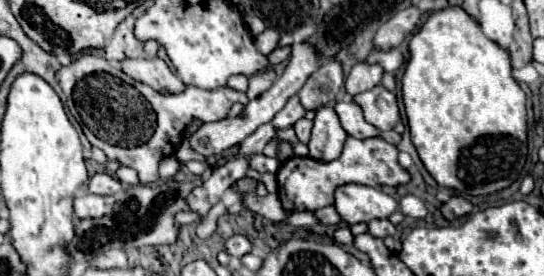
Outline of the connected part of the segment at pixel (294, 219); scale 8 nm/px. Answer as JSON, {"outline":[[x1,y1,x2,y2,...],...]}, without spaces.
{"outline":[[293,212,283,222,285,224,293,224,293,226,315,226,315,224,319,224,313,212]]}

